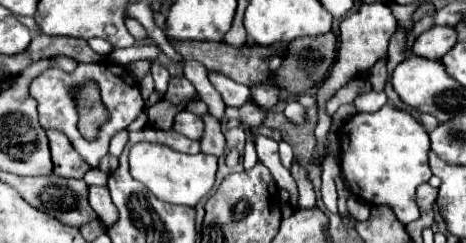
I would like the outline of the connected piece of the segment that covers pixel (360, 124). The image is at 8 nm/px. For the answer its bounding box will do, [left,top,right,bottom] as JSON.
[339,105,431,225]

